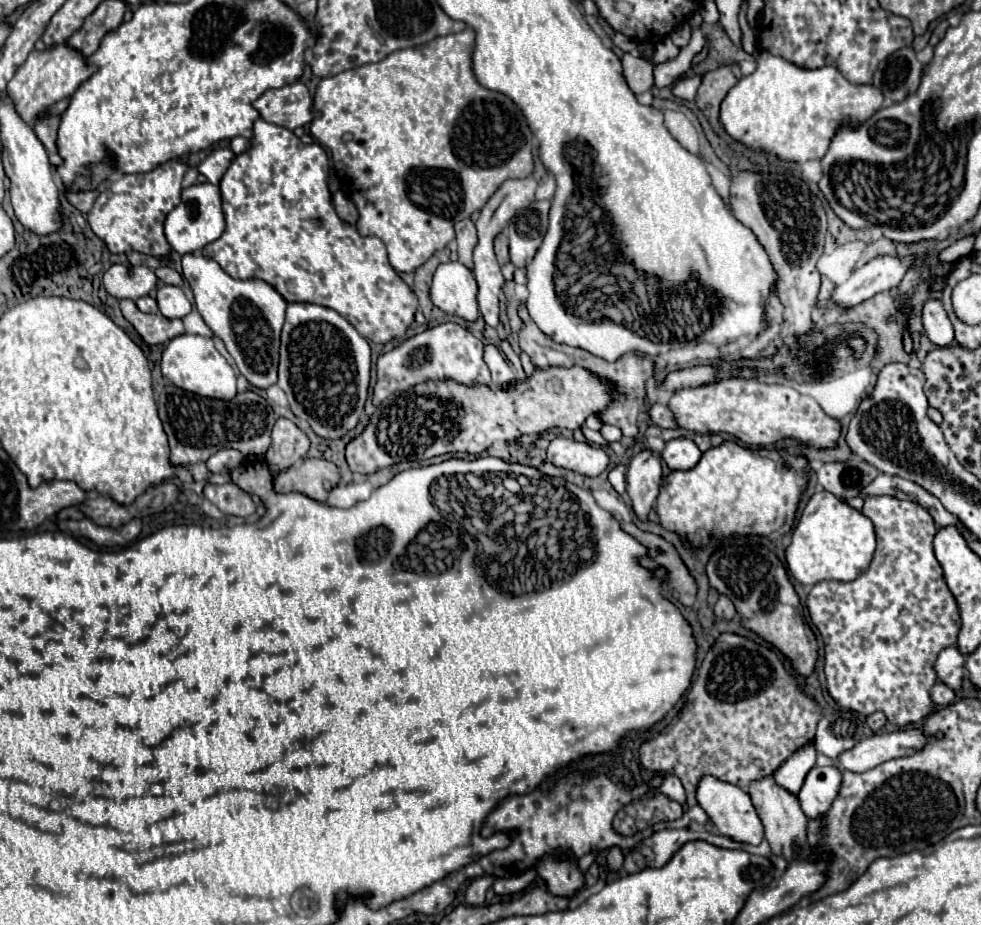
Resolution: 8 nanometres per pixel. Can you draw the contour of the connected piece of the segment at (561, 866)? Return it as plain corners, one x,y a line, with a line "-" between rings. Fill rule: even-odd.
546,855
536,865
536,871
548,883
550,893
556,897
572,897
584,887
584,875
572,859
558,861
552,855

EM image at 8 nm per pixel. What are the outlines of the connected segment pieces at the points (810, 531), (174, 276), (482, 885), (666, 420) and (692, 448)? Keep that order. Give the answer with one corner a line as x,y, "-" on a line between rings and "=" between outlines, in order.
818,491
810,497
792,531
792,541
786,549
786,563
794,579
802,585
816,585
826,579
854,581
868,569
874,549
876,535
872,521
830,491
=
158,267
156,271
156,277
160,279
160,281
164,281
164,283
168,283
168,285
182,285
182,277
180,277
180,273
176,273
172,267
=
480,877
480,879
474,879
466,891
466,903
468,905
484,905
484,899
486,899
486,891
492,887
494,879
492,877
=
654,403
654,405
648,409
648,415
650,415
652,423
654,423
654,425
658,425
658,427
670,427
670,429
674,429
674,427
676,427
676,421
672,419
672,413
668,411
668,407
666,407
666,405
=
680,437
666,443
662,457
670,469
692,469
700,461
702,451
692,439

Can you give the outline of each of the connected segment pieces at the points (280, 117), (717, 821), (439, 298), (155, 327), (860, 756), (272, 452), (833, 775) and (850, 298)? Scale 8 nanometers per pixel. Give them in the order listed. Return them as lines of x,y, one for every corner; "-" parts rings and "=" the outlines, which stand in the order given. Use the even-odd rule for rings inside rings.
290,83
280,89
268,89
260,95
252,107
268,123
296,129
310,123
316,113
312,113
312,97
302,83
=
706,775
704,779
700,779
696,797
698,797
700,807
708,813
712,823
718,827
720,835
726,835
730,839
736,839
736,841
748,843
748,845
758,845
764,839
762,821
760,821
756,809
752,805
750,795
744,789
730,785
730,783
724,783
724,781
718,781
718,779
712,779
710,775
=
442,263
430,287
430,299
436,307
450,315
458,315
466,321
474,321
478,317
478,301
476,301
476,279
468,267
462,263
=
130,299
120,301
120,311
134,325
134,329
140,333
140,337
150,345
166,343
172,337
184,333
182,319
168,319
168,317
164,317
160,313
156,313
156,315
142,313
136,307
136,303
130,301
=
920,727
894,731
894,733
878,733
868,739
862,739
852,751
840,755
834,763
840,769
848,769
854,773
868,771
888,759
914,755
928,743
928,737
=
280,417
272,429
272,445
266,453
266,463
272,471
272,477
304,459
308,449
310,439
306,437
306,433
302,433
292,421
=
834,765
828,767
812,767
804,779
804,785
798,793
798,801
806,817
820,817
832,801
836,799
842,783
842,773
=
880,255
870,259
866,265
856,269
850,279
836,287
832,301
836,301
842,307
850,307
856,303
862,303
864,299
870,299
876,293
894,289
904,273
914,267
916,255

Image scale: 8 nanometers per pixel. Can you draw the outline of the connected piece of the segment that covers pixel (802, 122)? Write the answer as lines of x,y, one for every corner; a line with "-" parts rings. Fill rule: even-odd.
764,49
754,55
756,71
742,77
720,105
720,123
726,133
752,151
764,151
794,163
822,159
840,125
862,123
884,101
876,87
848,83
832,65
806,69

